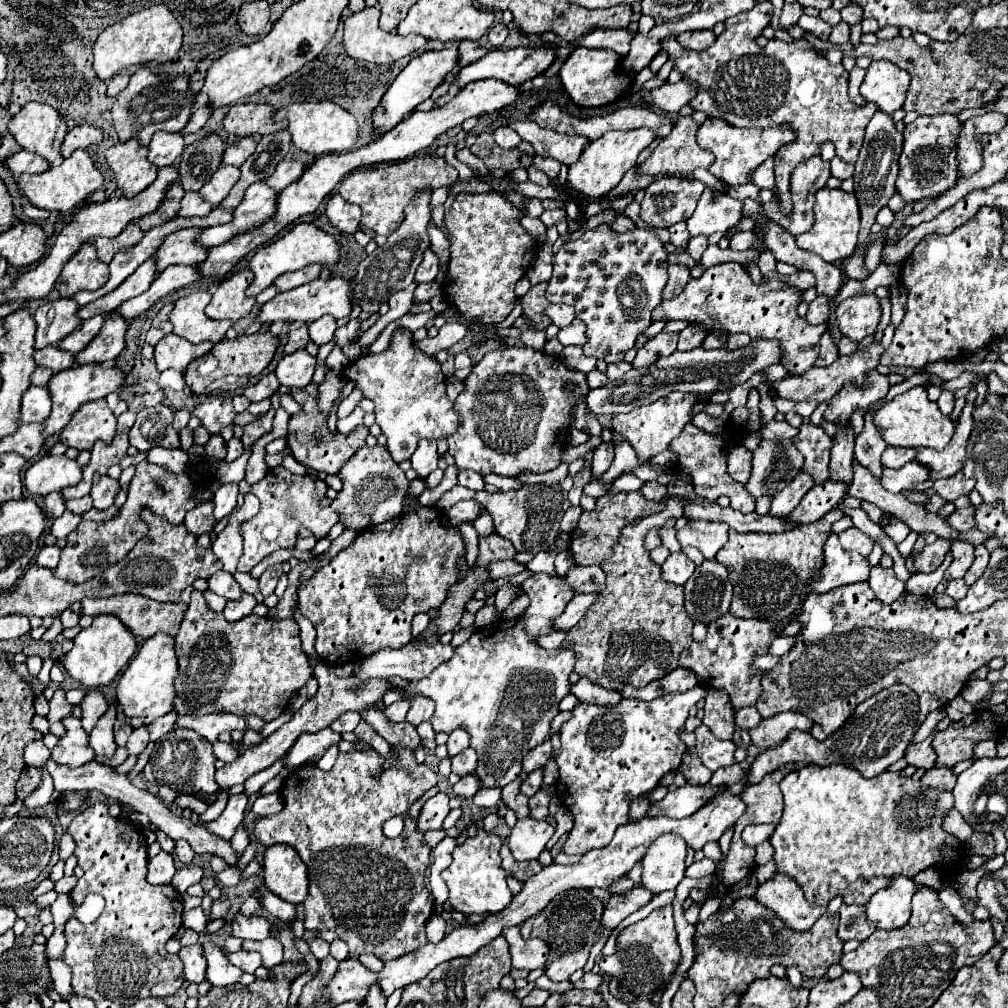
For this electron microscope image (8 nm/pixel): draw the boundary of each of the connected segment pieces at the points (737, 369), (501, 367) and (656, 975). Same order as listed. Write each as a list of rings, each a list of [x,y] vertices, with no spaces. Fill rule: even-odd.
[[[753,341],[747,347],[737,351],[725,349],[691,349],[691,351],[675,351],[669,357],[661,357],[649,367],[631,369],[621,379],[611,381],[605,387],[591,389],[587,395],[587,405],[595,415],[617,415],[629,413],[631,409],[643,407],[647,403],[657,401],[673,391],[683,393],[713,393],[719,383],[745,383],[753,373],[777,363],[781,357],[781,347],[777,341]]]
[[[531,347],[489,351],[473,365],[463,393],[455,399],[461,427],[447,437],[455,465],[479,475],[495,473],[509,477],[517,477],[523,471],[547,473],[557,469],[569,437],[573,407],[587,391],[587,375],[567,369],[555,355]],[[569,381],[577,385],[573,395],[563,393],[563,385]]]
[[[665,905],[655,909],[643,921],[625,927],[615,943],[615,953],[603,957],[599,967],[603,973],[609,973],[623,991],[633,997],[651,997],[653,993],[665,989],[671,983],[671,977],[681,961],[681,947],[677,941],[677,931],[673,925],[673,907]]]

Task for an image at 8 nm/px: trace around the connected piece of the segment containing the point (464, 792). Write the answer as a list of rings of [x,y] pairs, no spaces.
[[[467,775],[467,777],[459,779],[459,783],[453,785],[453,793],[455,793],[457,797],[469,799],[469,797],[473,797],[473,795],[477,793],[477,785],[479,785],[477,777],[475,777],[475,775]]]

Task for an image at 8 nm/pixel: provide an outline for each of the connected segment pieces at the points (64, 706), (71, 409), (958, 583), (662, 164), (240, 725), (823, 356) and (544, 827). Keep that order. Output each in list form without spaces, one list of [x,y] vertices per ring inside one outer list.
[[[58,685],[54,692],[54,696],[49,702],[48,720],[63,721],[66,717],[72,714],[73,705],[66,701],[65,691]]]
[[[75,365],[71,369],[55,373],[47,385],[53,407],[51,407],[47,421],[43,421],[43,435],[51,437],[53,433],[59,433],[69,423],[71,413],[75,413],[83,403],[101,399],[101,397],[117,391],[123,385],[125,385],[123,373],[115,365]]]
[[[953,579],[953,581],[949,581],[949,583],[947,583],[945,593],[947,593],[949,597],[953,597],[955,601],[959,601],[959,599],[963,599],[963,597],[965,597],[967,589],[969,589],[969,587],[965,585],[965,581],[963,581],[963,579]]]
[[[681,117],[671,135],[667,135],[653,149],[651,157],[639,165],[639,175],[681,175],[691,177],[695,169],[709,169],[713,163],[713,155],[701,149],[695,141],[699,125],[691,117]]]
[[[211,713],[211,715],[203,715],[203,717],[195,717],[195,715],[183,715],[175,721],[175,729],[179,727],[187,727],[197,731],[199,735],[203,735],[207,741],[217,741],[219,733],[227,731],[245,731],[245,719],[243,717],[235,717],[233,713]]]
[[[825,331],[821,337],[821,353],[819,353],[819,359],[815,365],[823,365],[823,367],[831,365],[837,357],[839,357],[839,353],[837,353],[837,345],[831,337],[831,331]]]
[[[533,817],[519,819],[509,835],[509,847],[515,861],[537,859],[551,839],[553,831],[555,829],[547,821],[535,821]]]

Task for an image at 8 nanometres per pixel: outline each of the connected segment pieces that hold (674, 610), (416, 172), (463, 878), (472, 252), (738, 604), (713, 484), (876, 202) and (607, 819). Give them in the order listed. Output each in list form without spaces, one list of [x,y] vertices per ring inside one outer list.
[[[669,497],[663,511],[629,523],[621,531],[613,557],[603,563],[607,587],[561,643],[561,647],[577,653],[575,673],[579,677],[587,677],[605,689],[621,691],[625,685],[645,687],[679,667],[681,651],[693,641],[693,619],[683,607],[683,587],[661,579],[661,565],[651,561],[643,539],[651,529],[665,525],[671,517],[679,519],[683,505],[685,501],[681,497]]]
[[[411,157],[401,163],[381,165],[371,169],[353,171],[339,185],[339,195],[361,207],[361,225],[373,229],[377,235],[391,235],[403,221],[403,211],[411,203],[411,197],[421,189],[437,189],[443,185],[453,185],[457,181],[457,169],[451,167],[443,157]]]
[[[479,831],[475,837],[469,837],[465,843],[461,843],[453,851],[453,863],[441,873],[449,887],[449,903],[455,907],[455,911],[461,913],[499,913],[503,907],[507,907],[513,899],[511,889],[507,887],[505,873],[501,867],[501,849],[503,841],[495,833]]]
[[[499,191],[479,195],[459,193],[449,213],[445,213],[445,227],[451,233],[451,261],[447,265],[447,277],[443,280],[443,293],[448,303],[457,307],[465,317],[473,317],[479,323],[499,323],[513,311],[517,303],[515,285],[531,267],[535,249],[539,249],[537,241],[523,229],[521,217],[525,217],[525,211],[509,203],[509,199]]]
[[[831,509],[823,519],[799,525],[799,529],[765,535],[765,533],[737,533],[729,531],[729,541],[719,549],[717,561],[723,563],[729,569],[729,579],[733,583],[733,601],[731,601],[731,613],[735,617],[759,617],[765,621],[781,621],[783,617],[789,617],[801,603],[801,593],[811,579],[811,573],[817,573],[823,567],[823,545],[831,533],[831,525],[839,519],[843,519],[845,513],[839,509]]]
[[[689,421],[685,425],[683,433],[669,445],[669,451],[677,455],[673,471],[675,473],[687,473],[687,477],[691,477],[691,483],[693,483],[697,497],[717,501],[721,495],[727,495],[731,499],[733,509],[737,509],[741,513],[753,513],[757,501],[743,501],[743,485],[733,481],[731,475],[727,473],[727,453],[731,453],[731,449],[735,449],[735,445],[743,445],[745,435],[747,435],[745,427],[739,427],[733,421],[729,421],[723,427],[721,435],[705,433],[703,429],[697,429],[693,425],[693,421]]]
[[[877,111],[867,125],[865,131],[865,141],[863,149],[859,151],[859,161],[855,163],[855,197],[859,199],[859,209],[861,209],[861,231],[859,231],[859,253],[843,261],[843,269],[851,279],[865,279],[869,273],[863,267],[863,251],[861,245],[867,243],[867,235],[871,231],[871,225],[875,223],[877,211],[887,205],[889,197],[895,193],[895,179],[899,175],[899,153],[903,149],[903,133],[897,129],[895,121],[891,115]]]
[[[695,685],[695,689],[687,693],[669,693],[667,697],[657,697],[653,701],[639,701],[639,699],[625,699],[619,705],[589,705],[579,703],[573,709],[573,717],[563,723],[561,727],[561,751],[555,757],[559,765],[559,781],[557,781],[557,797],[563,807],[567,807],[573,817],[575,825],[563,843],[563,853],[587,853],[591,849],[605,847],[611,837],[615,835],[619,825],[629,821],[627,811],[629,803],[655,789],[661,777],[669,771],[677,771],[681,765],[681,757],[687,751],[687,745],[681,741],[679,731],[683,729],[689,709],[699,701],[705,699],[707,689]]]

